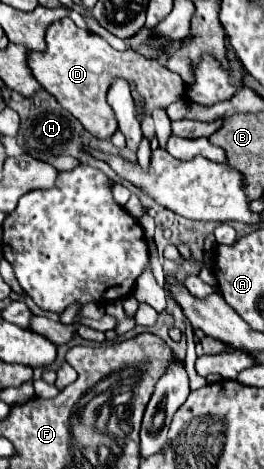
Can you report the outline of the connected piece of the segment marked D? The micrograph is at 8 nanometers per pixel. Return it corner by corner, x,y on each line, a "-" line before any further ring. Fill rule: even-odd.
69,17
49,25
45,43
45,53
29,53
29,69
33,77
49,95
57,99
63,109
77,117
81,125
99,139
109,139
117,131
115,115
113,111
109,111
105,99
109,83
117,77
123,77
125,81
133,81
137,85
137,91
145,99
147,113
151,113
155,107
167,109
171,103
181,99
183,79
177,73
169,71
161,61
145,59
131,49
125,53
115,51
103,37
79,29

